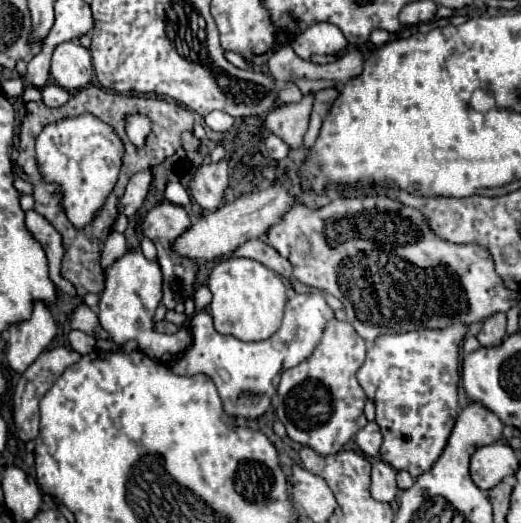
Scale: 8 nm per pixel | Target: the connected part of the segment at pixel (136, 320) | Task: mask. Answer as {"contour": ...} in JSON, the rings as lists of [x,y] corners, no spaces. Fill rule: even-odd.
{"contour":[[[127,250],[121,258],[117,258],[107,270],[105,270],[105,290],[101,294],[101,300],[99,300],[99,324],[105,326],[105,332],[113,334],[113,340],[117,344],[127,344],[129,340],[137,340],[139,342],[139,348],[153,360],[161,360],[161,356],[165,352],[171,352],[171,354],[183,354],[187,350],[187,346],[191,344],[191,336],[187,330],[181,328],[181,332],[177,334],[159,334],[153,330],[153,314],[155,314],[155,308],[159,306],[161,302],[161,268],[157,262],[153,260],[147,260],[143,256],[143,252],[135,252],[135,250]]]}

